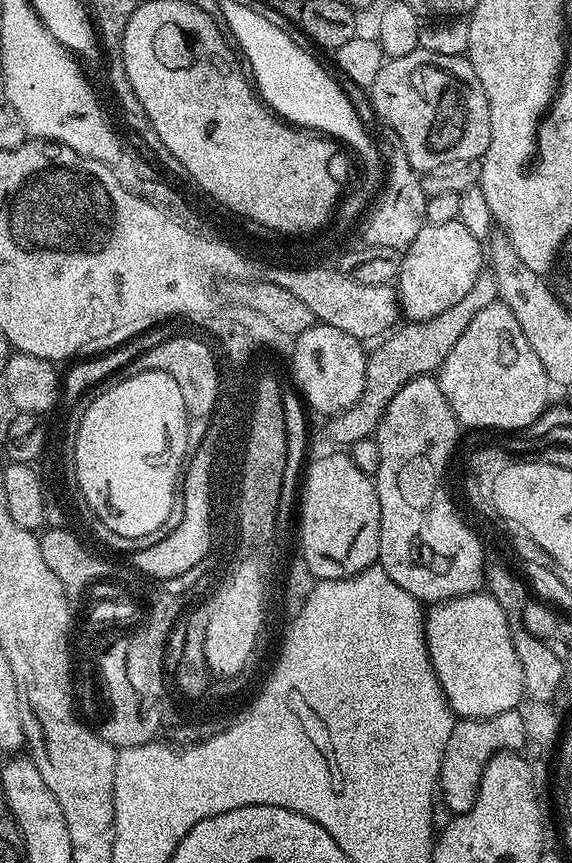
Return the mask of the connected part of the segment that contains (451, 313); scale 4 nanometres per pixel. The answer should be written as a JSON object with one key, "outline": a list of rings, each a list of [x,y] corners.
{"outline":[[[490,270],[482,271],[470,289],[470,294],[466,294],[466,298],[460,299],[455,306],[450,306],[450,310],[442,310],[438,318],[405,323],[405,328],[397,327],[391,335],[381,339],[375,345],[377,348],[371,349],[368,357],[362,394],[346,411],[327,421],[328,436],[336,443],[333,445],[350,446],[362,438],[372,436],[380,425],[386,406],[390,406],[390,398],[394,398],[394,394],[398,394],[398,390],[402,390],[406,382],[419,376],[439,373],[446,354],[454,350],[454,342],[458,342],[458,338],[462,338],[466,331],[466,326],[474,322],[474,314],[478,314],[478,310],[486,310],[486,306],[497,303],[499,299],[498,282],[494,274]]]}

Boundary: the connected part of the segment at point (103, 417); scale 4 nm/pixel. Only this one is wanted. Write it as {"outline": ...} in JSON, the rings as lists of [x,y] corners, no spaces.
{"outline":[[[143,372],[133,376],[124,376],[112,389],[106,390],[106,394],[102,394],[102,398],[94,398],[94,402],[90,402],[90,406],[77,428],[75,453],[77,486],[81,488],[86,502],[89,503],[90,510],[110,530],[114,530],[114,534],[122,534],[126,538],[138,538],[142,534],[158,531],[162,522],[166,522],[166,518],[170,514],[170,506],[174,503],[174,490],[178,487],[178,481],[181,479],[182,469],[185,467],[188,455],[186,446],[188,421],[186,402],[182,402],[182,390],[178,390],[178,382],[174,382],[174,378],[170,378],[170,374],[162,374],[161,372]]]}

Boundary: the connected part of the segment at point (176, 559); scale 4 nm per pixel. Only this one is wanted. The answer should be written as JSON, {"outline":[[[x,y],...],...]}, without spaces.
{"outline":[[[208,443],[200,448],[200,456],[195,462],[187,462],[186,471],[182,476],[184,489],[184,513],[182,522],[177,528],[170,530],[162,542],[154,542],[154,546],[146,546],[146,550],[131,553],[131,567],[141,577],[153,576],[156,582],[176,578],[195,566],[196,560],[203,556],[208,548],[208,480],[204,480],[204,460],[208,460]]]}

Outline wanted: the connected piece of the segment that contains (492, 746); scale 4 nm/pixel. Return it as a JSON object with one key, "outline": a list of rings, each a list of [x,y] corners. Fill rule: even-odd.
{"outline":[[[519,711],[503,712],[485,720],[457,719],[454,730],[450,734],[450,742],[446,742],[440,767],[438,788],[446,806],[450,806],[453,814],[470,810],[470,806],[474,806],[480,793],[482,774],[489,762],[499,752],[516,752],[524,747],[523,718]]]}

